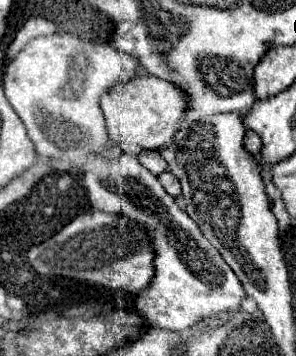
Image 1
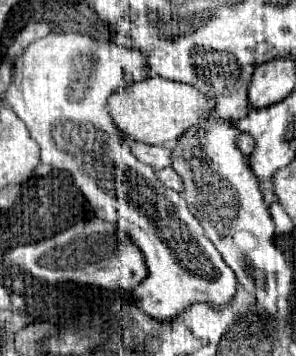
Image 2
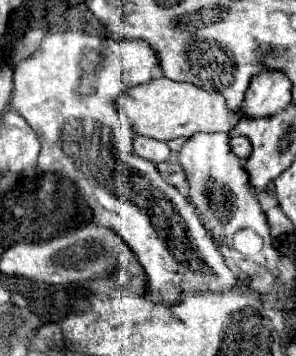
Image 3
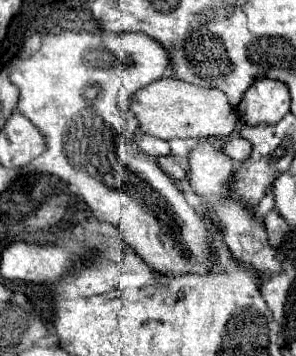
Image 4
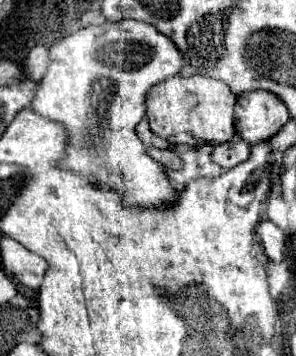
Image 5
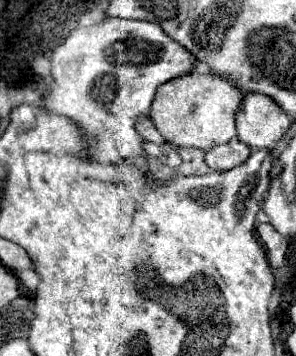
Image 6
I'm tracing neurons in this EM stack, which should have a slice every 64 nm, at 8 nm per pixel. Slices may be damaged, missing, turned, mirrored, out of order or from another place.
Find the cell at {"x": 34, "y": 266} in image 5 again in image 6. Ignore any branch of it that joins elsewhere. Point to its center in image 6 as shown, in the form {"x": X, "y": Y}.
{"x": 11, "y": 254}

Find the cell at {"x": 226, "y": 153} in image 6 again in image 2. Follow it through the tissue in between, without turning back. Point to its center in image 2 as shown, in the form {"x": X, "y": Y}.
{"x": 245, "y": 143}

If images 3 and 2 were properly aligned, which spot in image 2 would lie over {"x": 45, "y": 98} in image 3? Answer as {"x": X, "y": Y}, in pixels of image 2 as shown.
{"x": 45, "y": 98}

